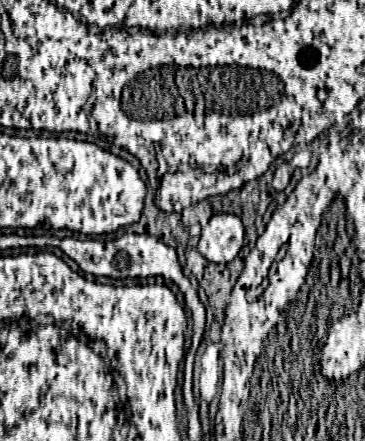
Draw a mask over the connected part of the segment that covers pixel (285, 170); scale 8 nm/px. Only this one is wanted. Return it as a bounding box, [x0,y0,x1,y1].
[271,162,293,192]

